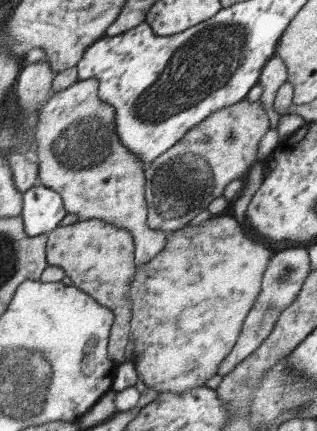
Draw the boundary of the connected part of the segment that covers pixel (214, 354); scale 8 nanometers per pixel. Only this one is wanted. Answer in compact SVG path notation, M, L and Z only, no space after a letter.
M221 214L211 216L210 219L204 221L200 225L184 225L182 229L176 229L176 232L168 233L168 239L164 250L154 260L148 261L142 268L136 267L135 277L132 278L132 285L130 285L129 301L133 303L132 307L132 321L130 321L130 338L136 349L132 353L135 362L135 369L138 378L144 382L148 387L155 388L160 392L186 392L196 386L204 387L206 380L217 375L217 369L220 363L232 351L234 344L239 338L244 320L261 290L261 283L267 266L272 258L272 253L266 249L265 245L260 245L253 241L251 237L246 237L247 227L242 218L233 218L231 216L222 216Z

